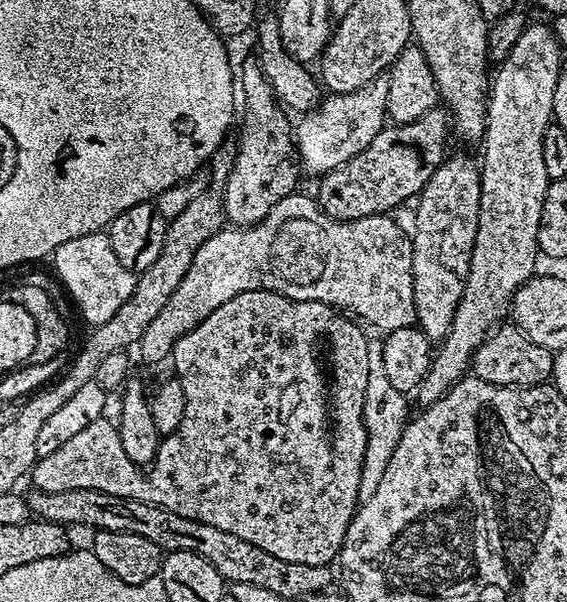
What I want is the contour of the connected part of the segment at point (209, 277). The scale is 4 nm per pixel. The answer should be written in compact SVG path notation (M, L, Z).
M295 191L279 199L279 203L275 203L275 207L271 207L271 211L259 223L223 227L214 237L207 239L207 243L195 251L195 259L191 259L191 265L187 267L179 287L175 287L175 293L155 315L138 341L137 351L140 351L142 359L149 363L164 358L166 360L172 354L178 338L207 319L207 315L227 303L227 299L235 299L235 295L243 291L266 289L292 301L318 301L332 305L360 319L366 326L374 325L385 333L414 324L417 308L413 290L413 242L410 234L406 230L404 233L392 221L392 216L383 213L350 221L328 217L318 202L312 196L309 197L304 197L301 191Z

